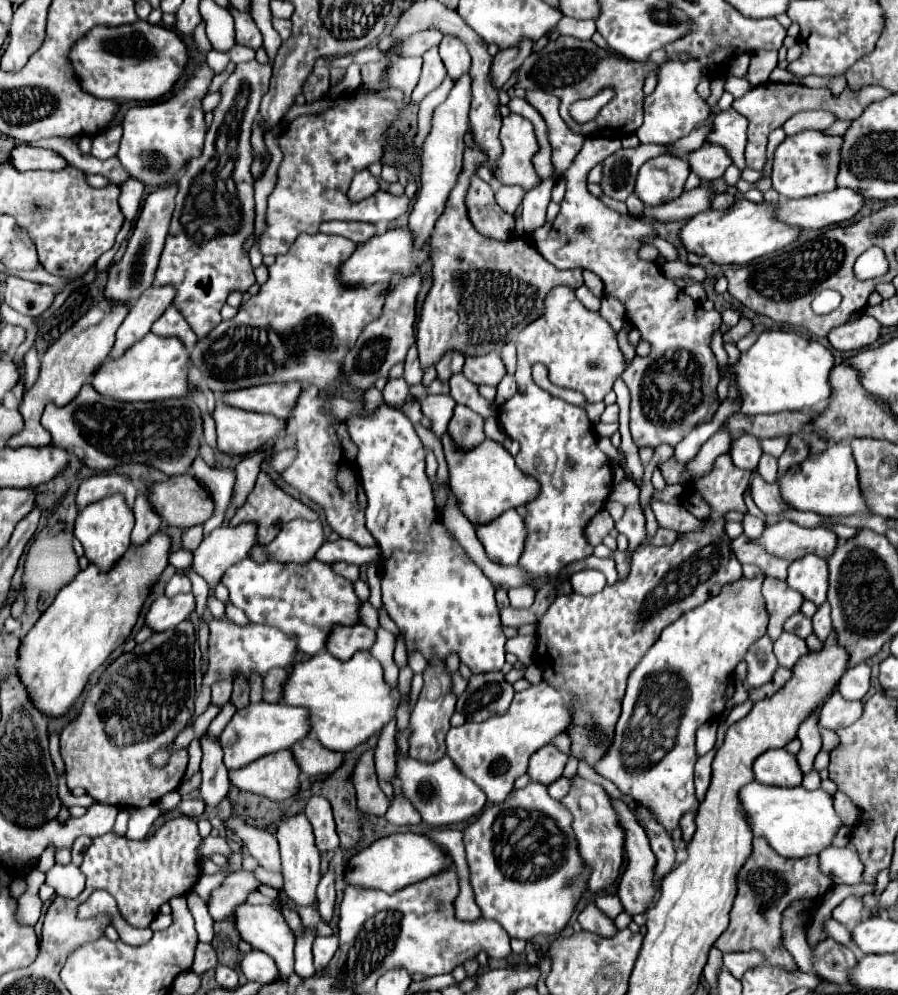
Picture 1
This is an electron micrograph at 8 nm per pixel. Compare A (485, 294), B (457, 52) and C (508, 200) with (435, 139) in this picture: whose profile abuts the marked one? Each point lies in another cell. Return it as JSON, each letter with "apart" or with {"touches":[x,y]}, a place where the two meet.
{"A":{"touches":[447,196]},"B":{"touches":[460,75]},"C":"apart"}

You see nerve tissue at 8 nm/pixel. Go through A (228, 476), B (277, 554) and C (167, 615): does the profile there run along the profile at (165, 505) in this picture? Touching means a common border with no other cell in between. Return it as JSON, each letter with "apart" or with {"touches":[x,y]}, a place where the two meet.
{"A":{"touches":[208,492]},"B":"apart","C":"apart"}

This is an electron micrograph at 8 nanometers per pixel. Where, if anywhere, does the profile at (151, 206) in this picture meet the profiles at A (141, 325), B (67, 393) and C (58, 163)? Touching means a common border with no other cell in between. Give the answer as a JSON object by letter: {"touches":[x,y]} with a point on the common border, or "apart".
{"A":{"touches":[141,294]},"B":{"touches":[116,301]},"C":"apart"}

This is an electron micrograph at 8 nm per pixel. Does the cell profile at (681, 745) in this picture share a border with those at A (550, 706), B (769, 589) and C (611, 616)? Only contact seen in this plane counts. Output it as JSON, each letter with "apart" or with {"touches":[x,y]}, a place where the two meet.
{"A":"apart","B":{"touches":[763,602]},"C":{"touches":[644,655]}}

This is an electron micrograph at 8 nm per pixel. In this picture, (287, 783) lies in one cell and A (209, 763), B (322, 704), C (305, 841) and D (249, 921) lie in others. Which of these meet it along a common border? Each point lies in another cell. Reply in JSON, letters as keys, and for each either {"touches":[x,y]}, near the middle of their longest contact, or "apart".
{"A":{"touches":[227,778]},"B":"apart","C":"apart","D":"apart"}

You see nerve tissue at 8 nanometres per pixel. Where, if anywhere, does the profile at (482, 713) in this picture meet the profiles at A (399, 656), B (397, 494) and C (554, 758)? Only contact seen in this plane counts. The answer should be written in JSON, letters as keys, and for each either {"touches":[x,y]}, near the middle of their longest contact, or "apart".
{"A":"apart","B":{"touches":[486,673]},"C":"apart"}

